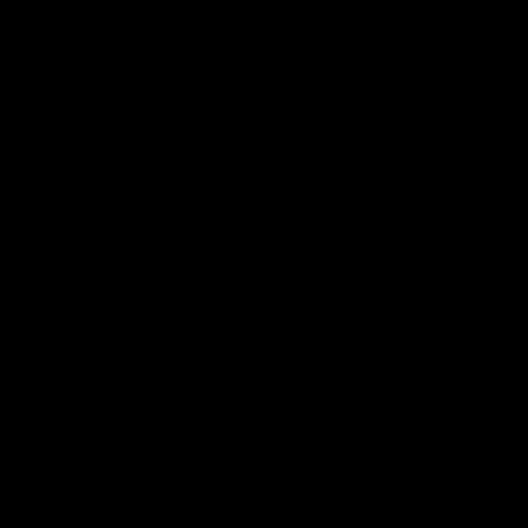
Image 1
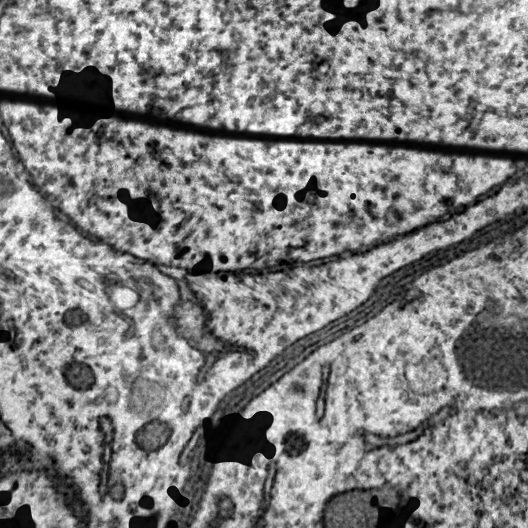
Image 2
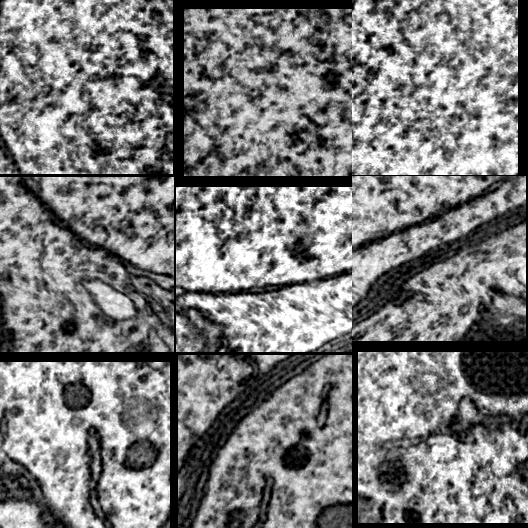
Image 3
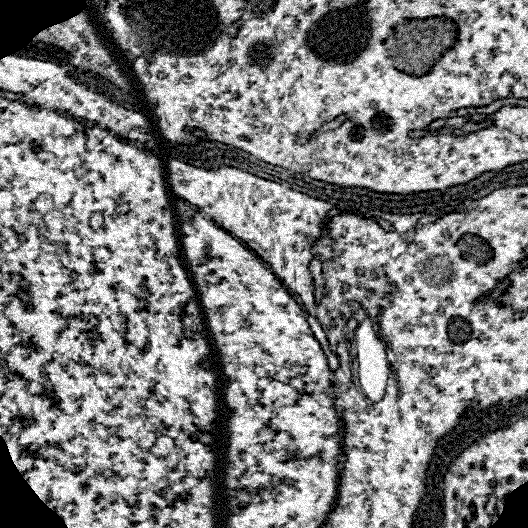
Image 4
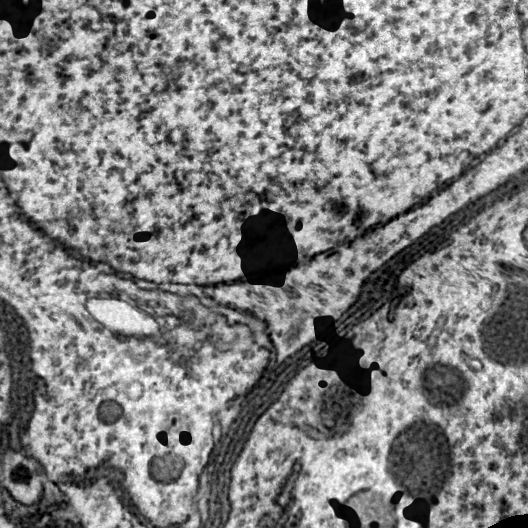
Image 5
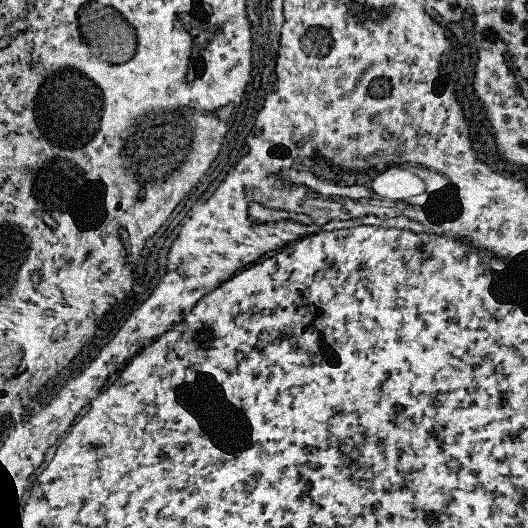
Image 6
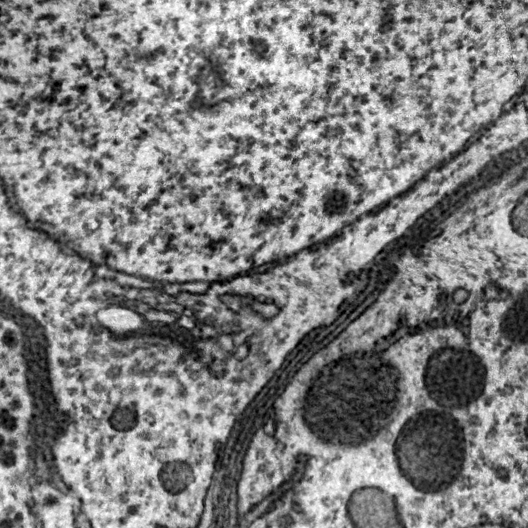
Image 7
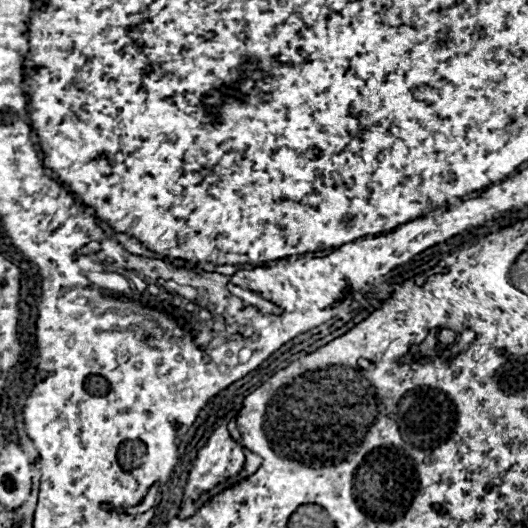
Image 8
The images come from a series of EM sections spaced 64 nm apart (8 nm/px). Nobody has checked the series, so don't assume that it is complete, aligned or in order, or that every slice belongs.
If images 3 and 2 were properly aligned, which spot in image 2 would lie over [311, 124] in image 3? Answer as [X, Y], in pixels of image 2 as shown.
[302, 129]

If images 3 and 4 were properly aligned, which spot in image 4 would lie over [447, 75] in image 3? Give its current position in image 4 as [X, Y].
[11, 227]

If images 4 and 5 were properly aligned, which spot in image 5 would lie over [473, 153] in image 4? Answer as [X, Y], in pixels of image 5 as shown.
[253, 510]

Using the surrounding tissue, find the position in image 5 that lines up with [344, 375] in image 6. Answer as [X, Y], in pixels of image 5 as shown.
[211, 138]

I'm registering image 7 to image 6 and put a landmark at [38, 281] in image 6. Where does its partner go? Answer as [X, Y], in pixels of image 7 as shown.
[490, 284]

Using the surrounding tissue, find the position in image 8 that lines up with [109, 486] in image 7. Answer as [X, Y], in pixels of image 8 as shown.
[65, 447]

